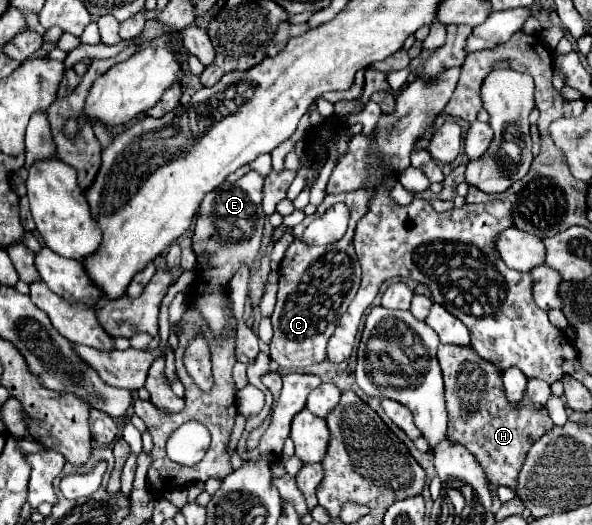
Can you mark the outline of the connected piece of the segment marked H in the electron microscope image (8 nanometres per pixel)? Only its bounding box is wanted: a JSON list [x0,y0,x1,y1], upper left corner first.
[438,344,554,490]

